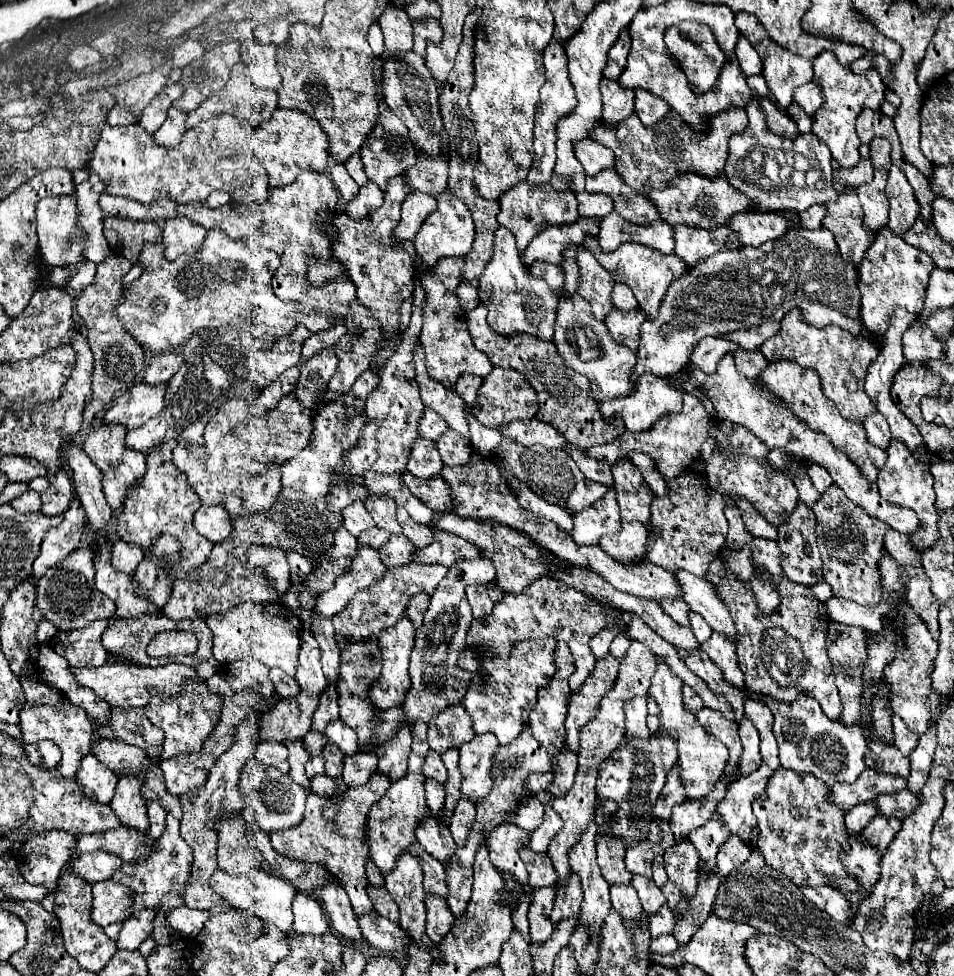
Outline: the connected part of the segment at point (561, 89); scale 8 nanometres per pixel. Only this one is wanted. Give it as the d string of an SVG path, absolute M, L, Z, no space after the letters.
M552 40L548 44L548 48L544 50L544 66L546 66L546 84L540 88L540 102L538 102L538 108L536 108L536 124L534 124L534 150L536 150L536 156L534 156L532 168L528 172L528 180L532 184L550 182L552 168L556 164L556 124L564 116L572 114L572 110L578 104L572 82L568 80L566 50L560 48L560 44L556 44L556 40Z

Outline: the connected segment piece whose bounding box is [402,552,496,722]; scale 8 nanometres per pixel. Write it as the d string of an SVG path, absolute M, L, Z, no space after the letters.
M482 552L478 560L460 560L456 562L446 578L438 584L436 592L432 594L430 608L424 616L424 624L416 630L416 646L410 656L410 690L404 700L404 712L408 718L428 722L438 712L448 708L450 704L462 702L464 694L468 692L472 674L458 668L456 660L460 652L466 648L466 632L472 622L472 610L466 600L466 586L470 584L490 584L496 580L496 570L492 560L488 560Z

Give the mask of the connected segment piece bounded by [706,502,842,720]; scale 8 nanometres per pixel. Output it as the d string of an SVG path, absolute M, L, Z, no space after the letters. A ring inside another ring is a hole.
M732 502L726 504L724 514L730 524L726 546L720 548L712 564L708 564L706 580L710 580L710 584L714 586L718 600L726 604L732 622L740 632L740 640L736 640L736 656L740 670L744 672L746 688L786 702L788 700L792 702L802 692L806 692L820 702L820 708L828 718L838 720L842 714L842 704L836 684L832 680L832 668L828 664L828 654L826 654L826 628L830 622L826 614L826 606L812 594L808 586L796 584L788 580L788 576L784 576L780 568L782 554L778 550L778 544L774 540L750 536L750 532L742 522L740 510ZM744 546L752 550L752 562L756 566L766 568L764 580L772 580L772 584L776 584L776 590L780 592L780 608L776 608L772 616L764 616L764 612L760 612L748 584L736 580L732 572L728 572L728 564L724 562L722 556L724 550L740 550Z

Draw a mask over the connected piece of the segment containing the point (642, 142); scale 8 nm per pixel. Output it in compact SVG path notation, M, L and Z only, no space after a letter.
M732 106L712 116L708 132L696 132L682 122L676 110L670 110L664 120L652 126L640 124L640 118L636 114L628 116L628 120L622 120L622 124L616 124L614 128L598 120L596 128L592 128L588 136L614 152L616 172L632 190L640 192L644 184L656 184L656 188L660 188L664 186L664 180L672 180L686 172L694 172L706 178L716 178L724 168L730 136L744 132L746 124L748 124L746 110Z

